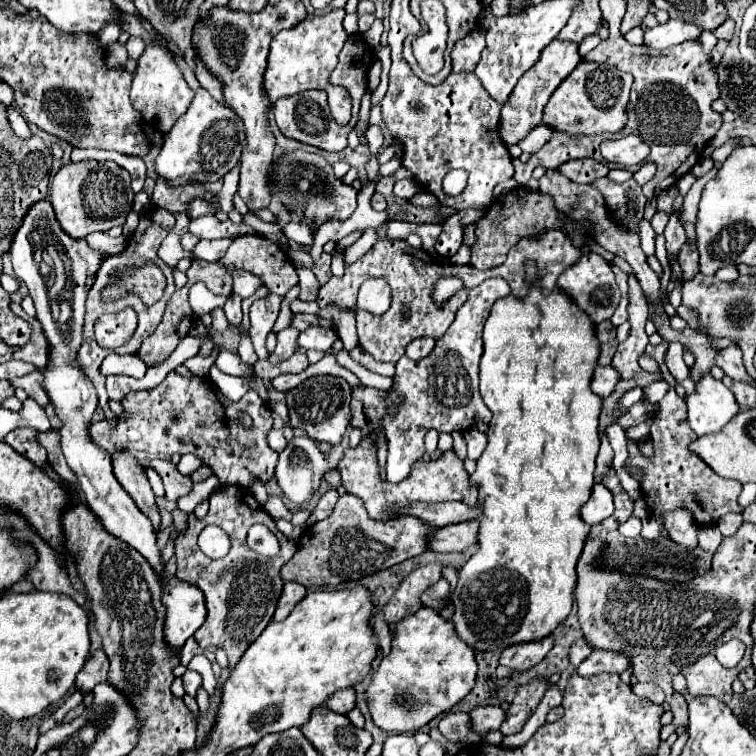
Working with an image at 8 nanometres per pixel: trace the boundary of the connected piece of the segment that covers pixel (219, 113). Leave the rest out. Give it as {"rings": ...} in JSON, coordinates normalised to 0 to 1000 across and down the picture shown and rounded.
{"rings":[[[261,116],[247,148],[231,161],[231,169],[218,177],[218,190],[208,206],[205,225],[213,235],[221,235],[226,246],[247,241],[284,241],[316,214],[321,196],[324,167],[313,148],[284,132],[271,116]]]}

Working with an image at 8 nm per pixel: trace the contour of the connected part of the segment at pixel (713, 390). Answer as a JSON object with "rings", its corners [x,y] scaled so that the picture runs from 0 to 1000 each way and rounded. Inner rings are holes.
{"rings":[[[940,495],[930,497],[919,519],[909,526],[911,563],[922,577],[948,574],[959,566],[962,556],[978,545],[970,519]]]}

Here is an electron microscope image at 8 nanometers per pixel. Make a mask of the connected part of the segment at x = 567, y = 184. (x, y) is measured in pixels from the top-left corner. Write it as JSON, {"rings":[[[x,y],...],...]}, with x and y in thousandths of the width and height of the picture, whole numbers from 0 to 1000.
{"rings":[[[729,222],[721,225],[721,233],[713,238],[713,246],[716,246],[718,254],[724,254],[724,257],[734,265],[737,278],[753,283],[758,291],[763,291],[763,294],[769,294],[769,296],[776,296],[776,299],[784,304],[787,317],[790,317],[800,331],[806,331],[806,333],[811,333],[811,336],[819,336],[821,341],[827,341],[827,344],[835,349],[835,354],[837,354],[837,360],[840,360],[840,365],[843,365],[843,370],[845,370],[845,376],[848,376],[848,381],[851,381],[851,386],[853,386],[853,392],[858,394],[861,402],[880,402],[880,397],[874,394],[872,365],[869,365],[869,362],[861,357],[861,352],[856,349],[856,339],[853,339],[853,333],[848,331],[848,323],[845,323],[845,310],[843,310],[843,307],[835,307],[832,302],[824,302],[824,299],[811,288],[811,280],[803,275],[800,262],[798,262],[798,257],[795,257],[790,249],[784,249],[782,243],[755,241],[755,238],[750,238],[747,230],[742,230],[739,225],[729,225]]]}

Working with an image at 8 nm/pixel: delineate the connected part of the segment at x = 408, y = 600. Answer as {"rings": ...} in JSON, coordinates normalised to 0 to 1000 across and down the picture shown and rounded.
{"rings":[[[565,746],[552,751],[549,757],[544,757],[530,775],[525,778],[525,783],[520,786],[517,796],[512,796],[512,802],[507,802],[509,810],[509,823],[512,825],[525,825],[533,817],[549,812],[554,804],[560,804],[562,799],[557,796],[557,786],[575,770],[583,767],[581,762],[581,751],[583,746]]]}

